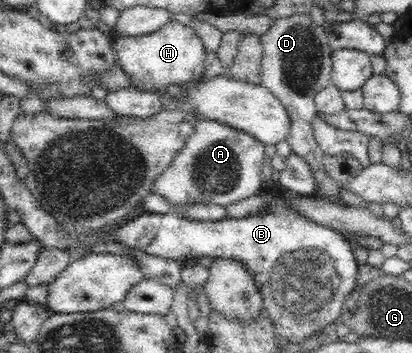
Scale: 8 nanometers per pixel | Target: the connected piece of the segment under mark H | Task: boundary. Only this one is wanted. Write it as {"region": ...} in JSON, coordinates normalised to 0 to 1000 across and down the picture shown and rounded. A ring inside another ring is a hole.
{"region":[[[417,54],[410,65],[400,65],[391,82],[381,82],[381,88],[359,99],[333,105],[274,99],[272,113],[286,176],[294,181],[299,201],[316,218],[320,246],[330,255],[350,261],[391,258],[391,252],[405,252],[415,241],[449,241],[449,235],[464,235],[464,229],[481,229],[495,210],[500,139],[488,110],[473,96],[471,82],[439,68],[430,57]]]}

